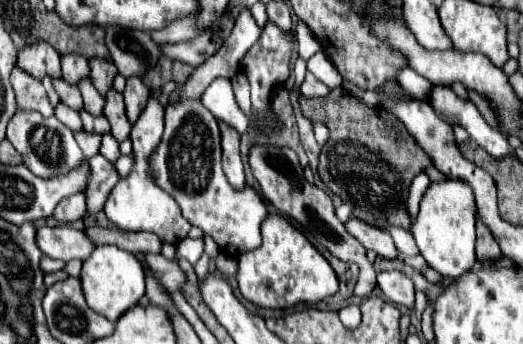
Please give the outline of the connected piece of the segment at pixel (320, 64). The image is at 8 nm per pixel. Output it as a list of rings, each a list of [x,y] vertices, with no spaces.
[[[317,52],[315,56],[311,56],[307,60],[307,68],[311,74],[315,74],[321,82],[325,82],[327,86],[331,88],[337,88],[341,86],[341,78],[339,78],[339,72],[335,70],[333,62],[323,54],[323,52]]]

